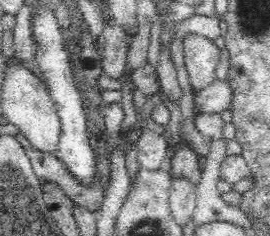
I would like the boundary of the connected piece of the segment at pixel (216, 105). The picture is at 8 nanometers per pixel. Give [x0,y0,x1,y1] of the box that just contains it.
[195,80,233,114]

